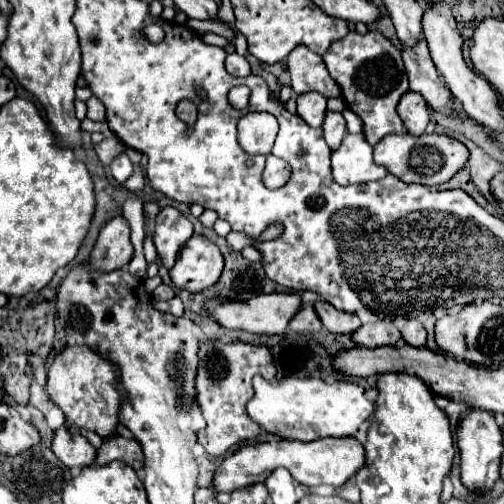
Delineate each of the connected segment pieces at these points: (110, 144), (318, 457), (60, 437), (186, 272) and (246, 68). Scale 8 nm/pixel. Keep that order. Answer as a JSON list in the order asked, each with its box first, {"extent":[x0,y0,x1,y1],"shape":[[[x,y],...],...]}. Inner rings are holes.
[{"extent":[95,138,127,166],"shape":[[[105,138],[101,144],[95,146],[95,152],[97,152],[99,160],[103,162],[103,166],[111,166],[111,162],[113,162],[119,154],[123,154],[125,150],[127,150],[125,144],[121,144],[117,138]]]},{"extent":[213,436,365,492],"shape":[[[353,436],[313,440],[309,444],[295,442],[295,440],[271,440],[271,442],[261,442],[253,446],[243,446],[231,456],[227,456],[213,476],[213,488],[215,492],[245,488],[249,484],[263,482],[273,472],[273,468],[279,468],[279,466],[287,468],[299,484],[305,484],[305,486],[329,484],[333,488],[339,488],[355,472],[361,470],[361,464],[365,464],[365,448]]]},{"extent":[53,424,95,468],"shape":[[[69,424],[55,430],[53,452],[69,468],[93,464],[95,458],[95,448],[89,444],[89,440],[83,434],[73,432]]]},{"extent":[169,236,223,292],"shape":[[[193,236],[181,248],[169,276],[179,290],[203,292],[219,280],[221,272],[223,256],[219,248],[205,236]]]},{"extent":[225,54,251,76],"shape":[[[229,54],[225,60],[225,68],[231,76],[249,76],[251,74],[251,66],[249,66],[247,58],[243,58],[239,54]]]}]

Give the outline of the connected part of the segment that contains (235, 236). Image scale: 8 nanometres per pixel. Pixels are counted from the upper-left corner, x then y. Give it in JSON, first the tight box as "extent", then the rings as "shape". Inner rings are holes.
{"extent":[227,232,253,252],"shape":[[[229,232],[227,234],[227,242],[239,252],[241,248],[245,248],[245,246],[251,246],[253,244],[253,240],[251,238],[247,238],[245,234],[241,234],[241,232]]]}

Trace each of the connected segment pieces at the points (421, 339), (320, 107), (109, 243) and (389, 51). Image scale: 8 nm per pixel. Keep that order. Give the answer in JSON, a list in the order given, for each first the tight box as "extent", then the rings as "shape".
[{"extent":[401,320,427,346],"shape":[[[409,320],[407,326],[401,330],[401,334],[403,334],[403,340],[405,340],[407,344],[411,344],[411,346],[425,346],[427,332],[425,332],[425,328],[423,328],[421,322]]]},{"extent":[297,92,327,128],"shape":[[[305,92],[297,96],[297,114],[313,128],[321,128],[327,112],[327,98],[317,92]]]},{"extent":[91,214,133,270],"shape":[[[123,214],[113,216],[99,232],[95,248],[91,252],[91,266],[95,270],[115,270],[133,258],[133,246],[129,242],[129,222]]]},{"extent":[323,30,409,146],"shape":[[[351,30],[347,36],[329,46],[323,60],[331,78],[341,86],[347,108],[363,120],[363,134],[371,146],[375,146],[387,134],[405,132],[395,108],[399,98],[409,90],[407,72],[403,68],[401,50],[393,46],[379,30],[367,30],[365,34]]]}]

